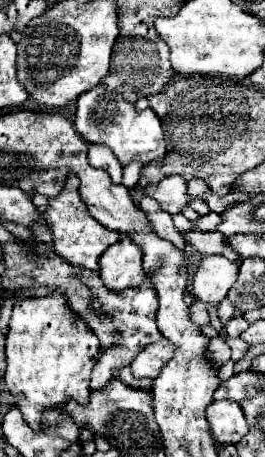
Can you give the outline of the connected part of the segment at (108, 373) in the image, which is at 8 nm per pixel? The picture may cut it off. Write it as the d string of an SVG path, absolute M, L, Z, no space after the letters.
M84 271L82 273L82 281L88 285L88 289L92 291L92 301L90 301L90 307L98 313L98 315L108 315L112 321L114 321L114 329L116 333L120 333L120 341L110 345L108 349L102 349L100 353L100 359L96 363L96 383L92 383L92 391L100 391L104 389L114 377L112 373L124 365L130 365L132 357L142 351L146 345L154 343L160 339L160 333L156 329L156 293L152 289L152 283L150 279L146 279L140 287L132 287L132 289L126 289L126 291L108 291L106 285L102 283L100 275L96 271Z

